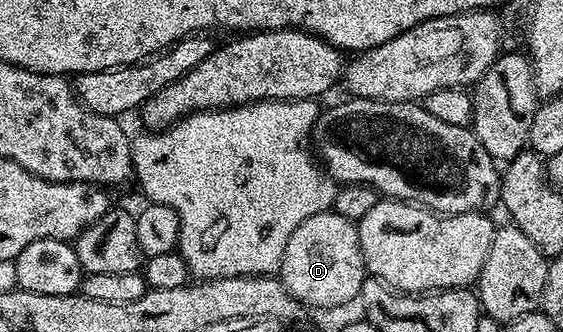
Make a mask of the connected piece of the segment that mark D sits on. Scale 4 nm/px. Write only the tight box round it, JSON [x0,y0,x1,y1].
[277,211,365,309]

